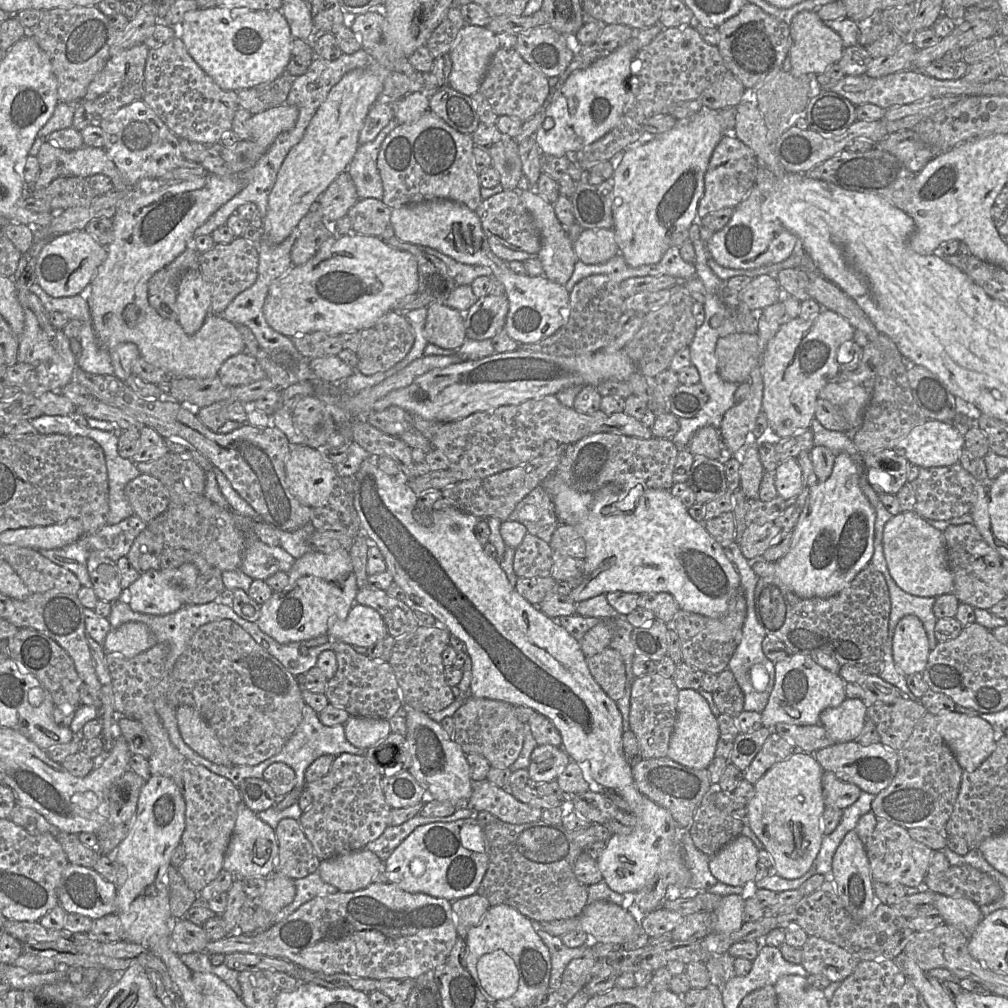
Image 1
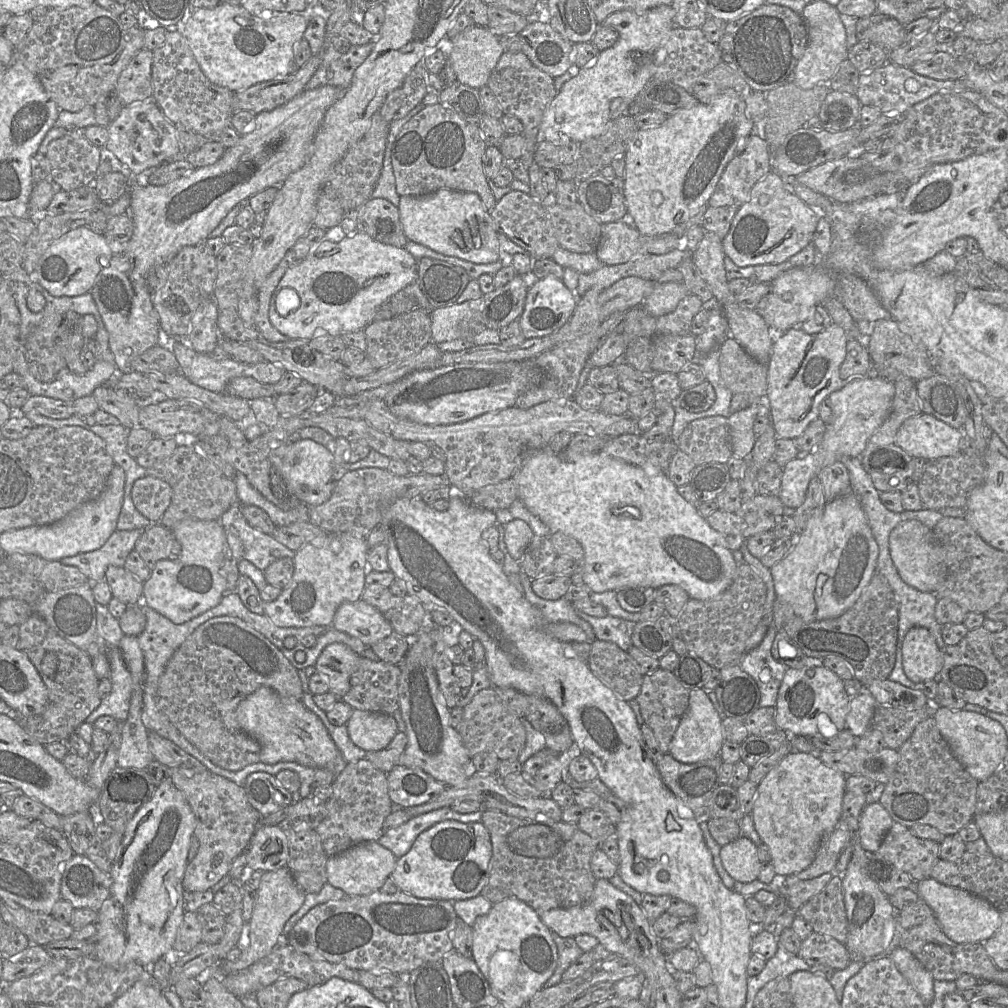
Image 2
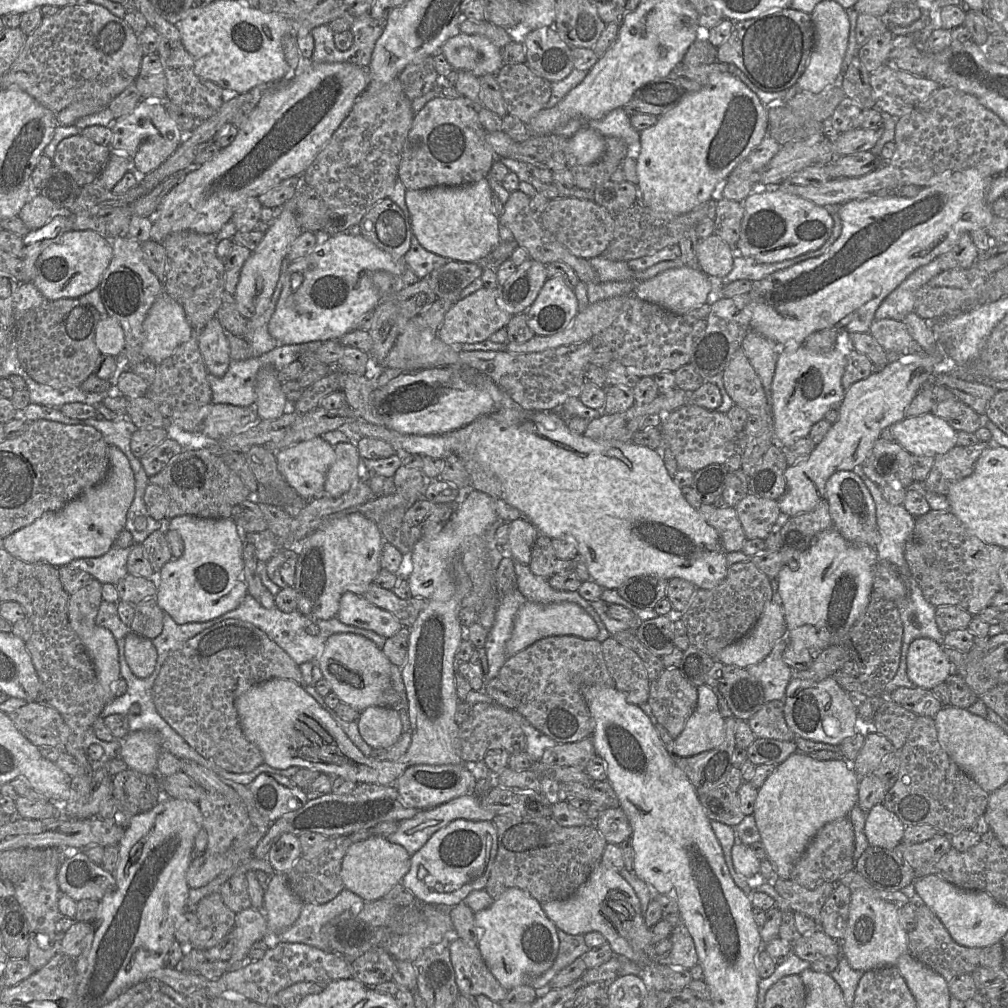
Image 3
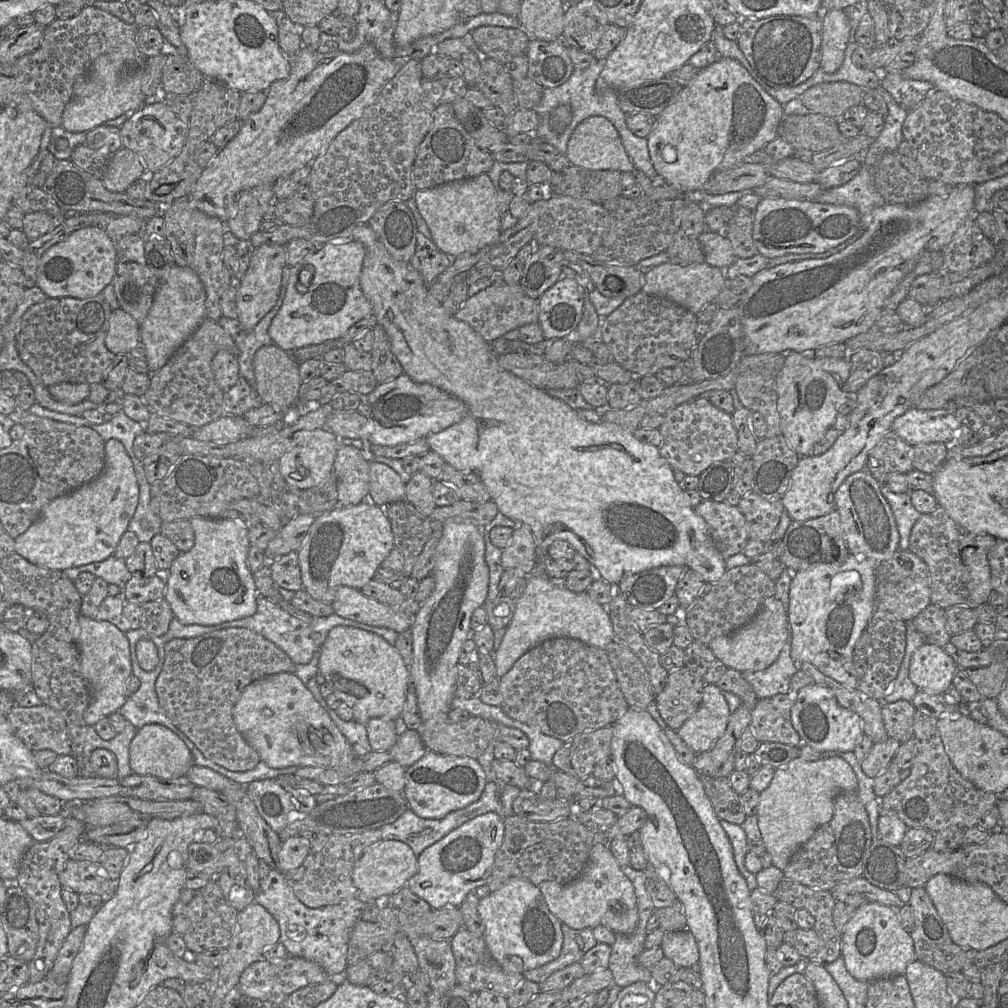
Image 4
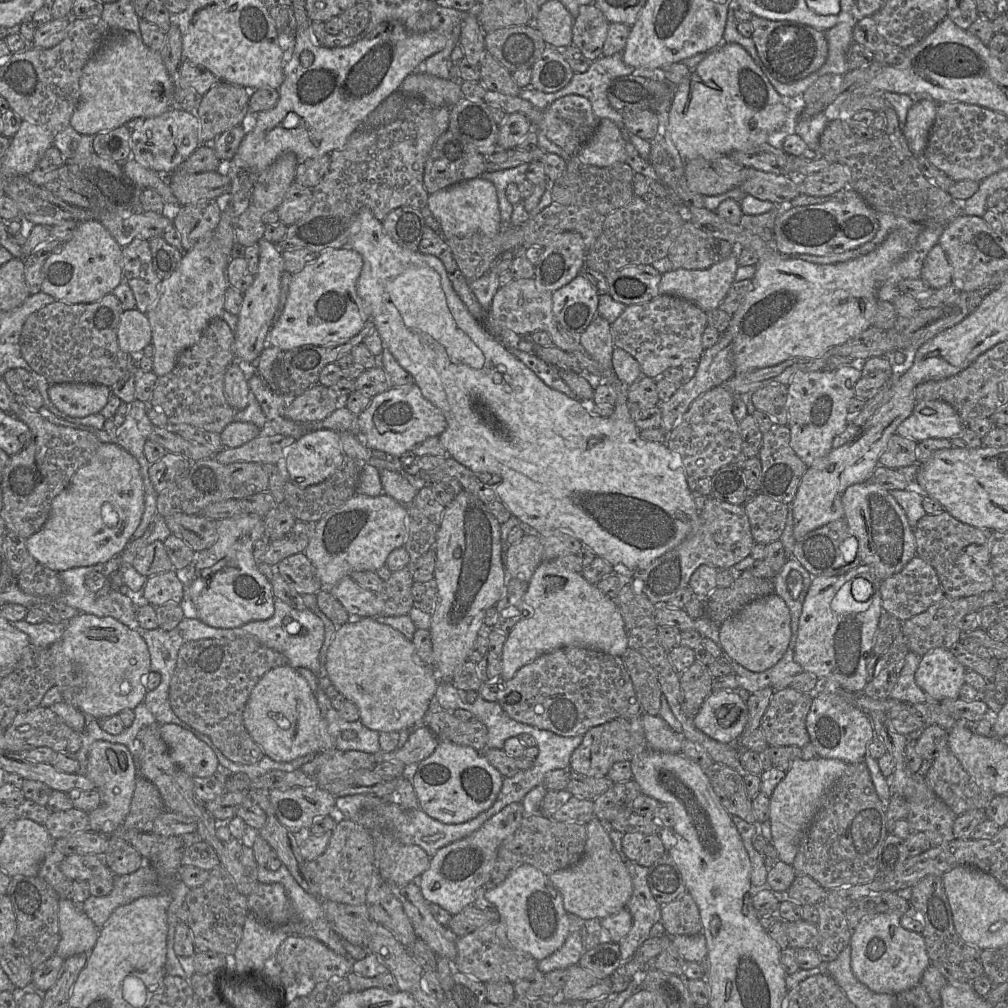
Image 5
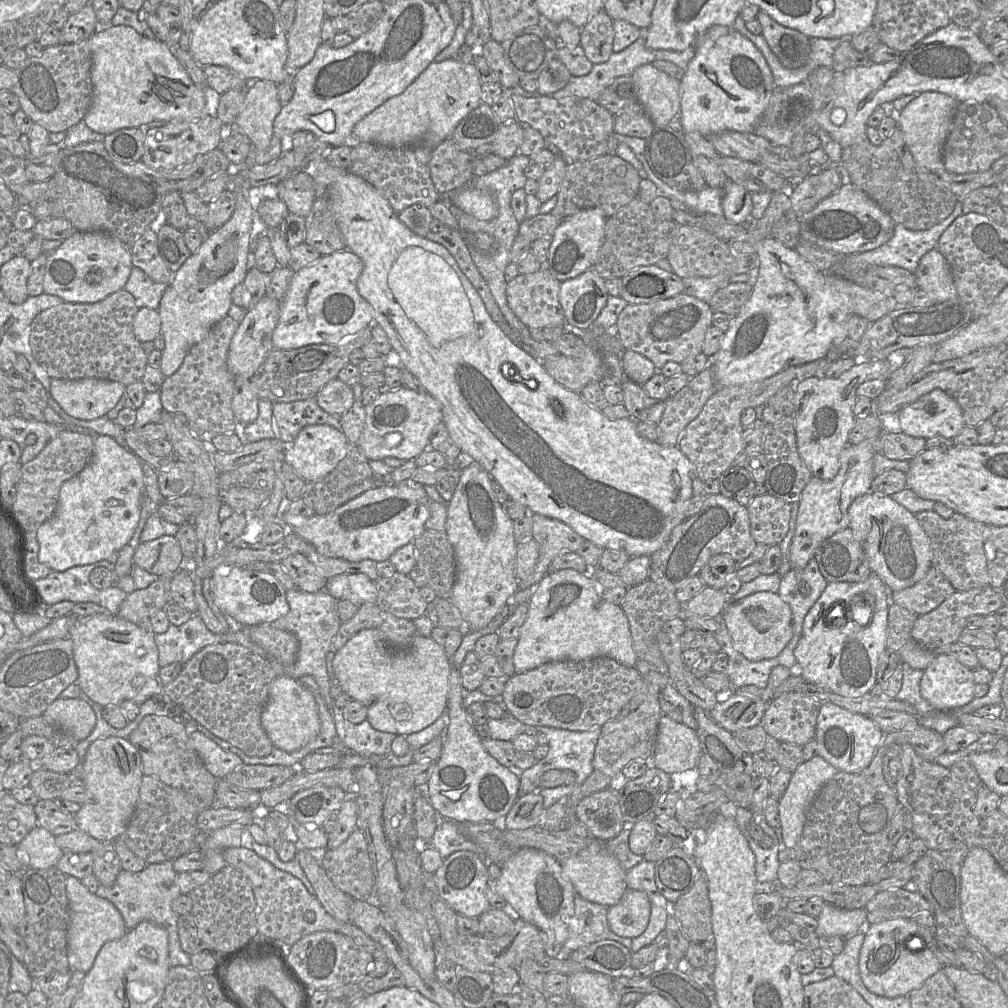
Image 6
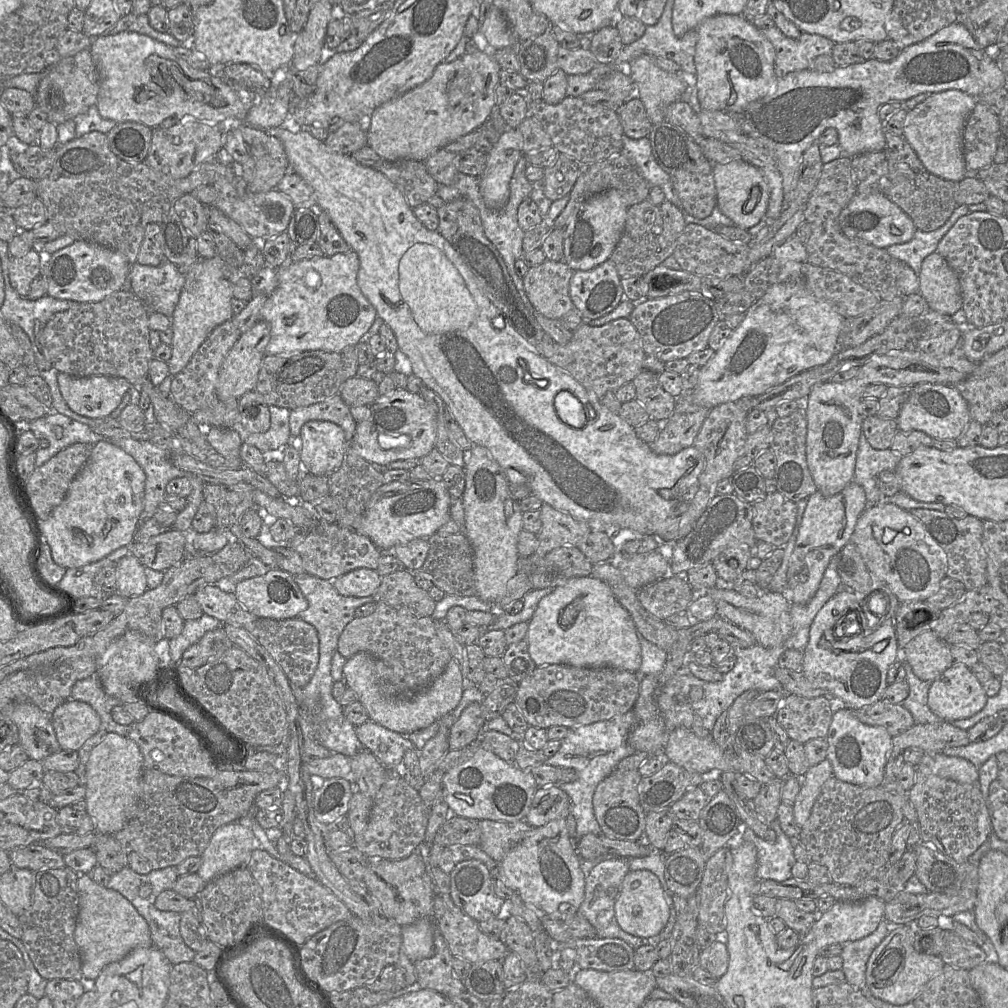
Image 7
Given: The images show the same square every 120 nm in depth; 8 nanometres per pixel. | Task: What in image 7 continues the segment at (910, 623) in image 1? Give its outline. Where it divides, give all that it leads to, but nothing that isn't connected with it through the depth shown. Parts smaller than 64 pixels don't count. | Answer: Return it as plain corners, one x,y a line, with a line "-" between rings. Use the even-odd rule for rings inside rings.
950,665
932,681
928,692
930,709
943,721
969,718
985,706
988,696
971,669

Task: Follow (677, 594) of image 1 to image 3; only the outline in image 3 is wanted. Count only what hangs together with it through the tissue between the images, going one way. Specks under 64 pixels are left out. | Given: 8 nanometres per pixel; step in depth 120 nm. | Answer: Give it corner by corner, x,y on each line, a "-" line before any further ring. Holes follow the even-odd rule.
489,417
477,420
482,424
482,437
478,443
478,456
482,463
489,467
501,480
504,486
504,498
513,506
525,513
539,533
552,537
572,539
587,563
590,578
603,588
618,589
626,580
643,575
664,578
682,578
693,583
697,588
710,589
719,584
726,576
728,564
717,531
709,525
700,512
685,499
681,488
668,474
663,459
656,450
633,443
615,441
594,442
583,435
570,432
564,423
538,423
525,420
514,424
502,424

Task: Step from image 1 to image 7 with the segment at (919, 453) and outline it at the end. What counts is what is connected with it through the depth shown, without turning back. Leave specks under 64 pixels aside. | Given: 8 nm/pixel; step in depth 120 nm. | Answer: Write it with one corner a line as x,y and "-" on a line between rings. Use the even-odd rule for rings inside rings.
919,383
912,387
897,419
899,431
919,430
933,439
957,440
972,420
966,400
953,385

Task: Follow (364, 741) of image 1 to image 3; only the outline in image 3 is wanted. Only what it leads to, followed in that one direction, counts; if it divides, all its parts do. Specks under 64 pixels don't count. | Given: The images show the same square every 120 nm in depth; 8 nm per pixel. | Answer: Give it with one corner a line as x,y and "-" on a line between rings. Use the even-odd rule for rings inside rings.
370,706
356,721
361,737
372,749
392,746
402,733
398,711
390,707

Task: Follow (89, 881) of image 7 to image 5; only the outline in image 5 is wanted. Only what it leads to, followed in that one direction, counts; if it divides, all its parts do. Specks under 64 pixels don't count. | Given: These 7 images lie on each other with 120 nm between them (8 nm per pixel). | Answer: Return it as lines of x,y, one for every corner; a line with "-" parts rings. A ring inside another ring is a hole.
71,899
59,900
60,942
56,954
66,959
89,953
94,947
100,928

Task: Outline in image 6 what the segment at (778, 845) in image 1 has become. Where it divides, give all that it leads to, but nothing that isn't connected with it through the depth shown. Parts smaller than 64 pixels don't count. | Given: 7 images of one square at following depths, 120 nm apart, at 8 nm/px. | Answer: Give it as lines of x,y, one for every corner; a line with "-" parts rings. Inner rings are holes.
821,756
804,761
792,773
789,785
779,800
782,843
788,849
794,849
802,835
808,809
820,789
839,772

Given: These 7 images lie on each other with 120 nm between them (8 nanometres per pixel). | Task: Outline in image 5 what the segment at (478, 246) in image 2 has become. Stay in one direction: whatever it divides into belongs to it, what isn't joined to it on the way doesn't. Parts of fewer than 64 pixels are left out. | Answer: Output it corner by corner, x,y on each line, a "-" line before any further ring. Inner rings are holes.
482,176
430,194
427,207
439,221
442,237
464,237
473,233
495,235
503,229
496,188

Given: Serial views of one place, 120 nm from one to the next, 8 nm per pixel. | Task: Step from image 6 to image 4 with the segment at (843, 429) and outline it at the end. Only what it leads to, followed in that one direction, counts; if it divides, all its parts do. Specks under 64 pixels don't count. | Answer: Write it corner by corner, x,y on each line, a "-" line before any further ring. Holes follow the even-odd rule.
789,352
775,379
781,435
800,457
812,456
814,445
834,423
838,407
847,400
848,359
808,358

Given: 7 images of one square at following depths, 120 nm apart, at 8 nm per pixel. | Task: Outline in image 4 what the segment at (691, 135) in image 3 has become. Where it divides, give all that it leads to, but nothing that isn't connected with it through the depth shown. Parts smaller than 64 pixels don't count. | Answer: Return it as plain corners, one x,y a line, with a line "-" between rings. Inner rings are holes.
720,58
686,85
677,100
658,116
647,137
652,164
666,183
686,193
700,190
719,171
741,164
778,137
779,125
785,116
781,103
770,96
737,60

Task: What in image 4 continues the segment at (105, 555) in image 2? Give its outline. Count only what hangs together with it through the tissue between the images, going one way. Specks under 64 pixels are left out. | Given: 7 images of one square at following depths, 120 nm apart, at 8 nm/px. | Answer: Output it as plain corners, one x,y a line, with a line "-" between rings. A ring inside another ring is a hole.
114,555
100,562
93,562
64,570
66,576
72,581
82,572
90,572
95,577
103,579
108,585
117,585
121,591
124,591
126,583
132,577
132,574
127,569
125,559

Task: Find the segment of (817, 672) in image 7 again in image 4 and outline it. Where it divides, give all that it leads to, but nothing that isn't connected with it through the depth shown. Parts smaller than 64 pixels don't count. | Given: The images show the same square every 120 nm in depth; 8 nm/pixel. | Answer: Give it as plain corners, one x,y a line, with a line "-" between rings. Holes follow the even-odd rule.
849,554
842,563
815,563
795,573
787,608
795,663
809,662
846,688
859,690
853,651
876,608
876,565
871,559
-
852,586
857,592
849,592

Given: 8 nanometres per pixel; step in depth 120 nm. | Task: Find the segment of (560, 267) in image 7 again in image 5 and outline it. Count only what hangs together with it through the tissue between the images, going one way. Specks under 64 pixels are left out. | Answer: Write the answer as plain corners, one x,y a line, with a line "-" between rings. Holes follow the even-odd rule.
533,278
513,279
495,293
490,308
485,310
484,328
493,337
501,336
504,330
511,330
519,335
545,331
551,336
553,346
565,352
575,351
581,346
580,334
570,334
560,327
552,312
552,293
539,289

